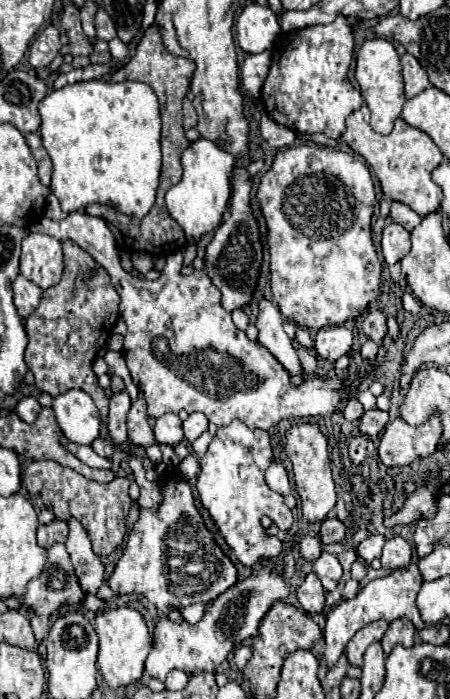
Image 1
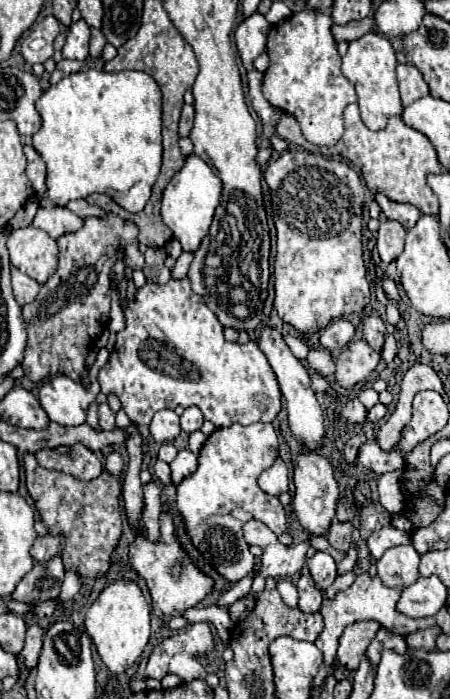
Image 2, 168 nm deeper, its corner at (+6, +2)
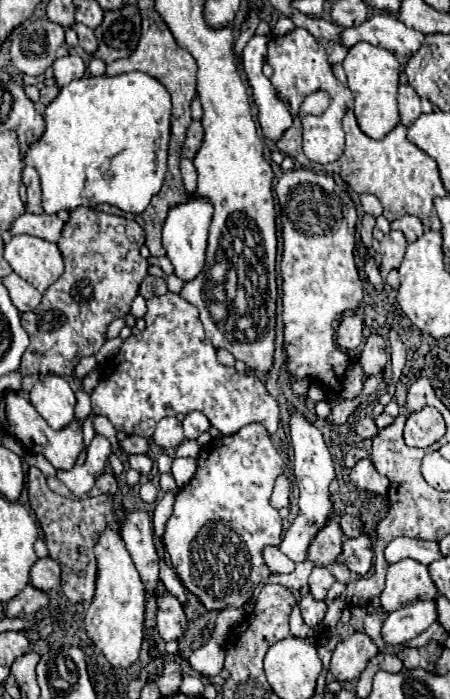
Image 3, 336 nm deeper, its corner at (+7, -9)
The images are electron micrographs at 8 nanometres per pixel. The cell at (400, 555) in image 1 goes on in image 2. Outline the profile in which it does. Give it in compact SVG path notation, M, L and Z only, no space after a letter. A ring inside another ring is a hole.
M411 544L389 548L377 562L381 582L389 588L407 588L419 578L419 560L421 554Z

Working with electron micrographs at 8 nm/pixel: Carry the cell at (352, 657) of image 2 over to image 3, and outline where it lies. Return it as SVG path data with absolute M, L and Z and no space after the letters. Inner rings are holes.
M354 633L352 637L340 641L332 653L330 673L336 681L354 681L364 671L368 659L378 653L374 641L364 633Z

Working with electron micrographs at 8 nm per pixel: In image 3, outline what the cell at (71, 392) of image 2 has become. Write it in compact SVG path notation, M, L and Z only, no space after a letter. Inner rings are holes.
M48 375L40 379L30 391L30 403L56 431L64 429L68 423L76 419L74 391L70 389L68 381L60 375Z

